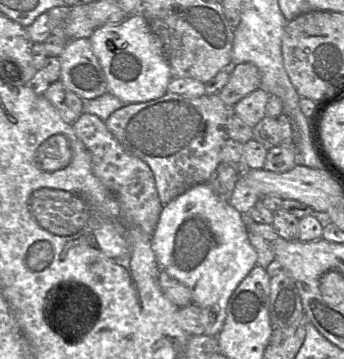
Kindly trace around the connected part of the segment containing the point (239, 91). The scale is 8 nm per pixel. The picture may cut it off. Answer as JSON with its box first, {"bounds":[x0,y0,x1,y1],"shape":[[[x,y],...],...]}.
{"bounds":[218,63,260,108],"shape":[[[240,63],[234,67],[218,95],[227,107],[233,108],[239,100],[258,88],[260,74],[257,67],[252,63]]]}

